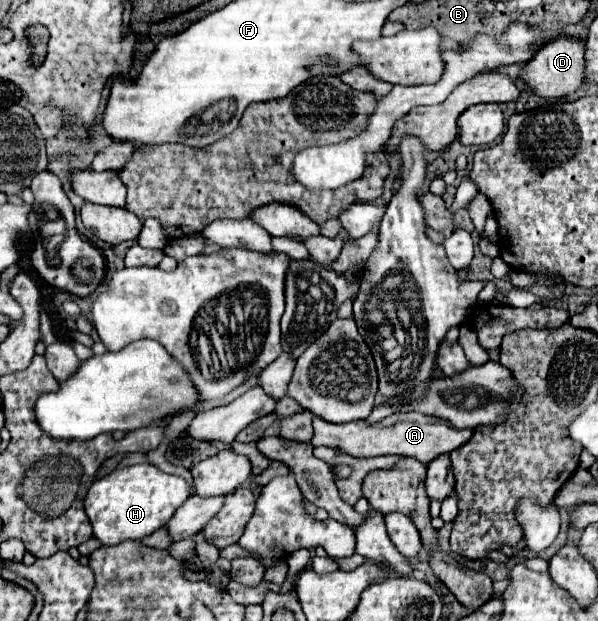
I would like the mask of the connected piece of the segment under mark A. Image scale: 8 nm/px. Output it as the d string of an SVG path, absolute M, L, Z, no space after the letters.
M397 412L391 414L377 424L369 424L367 420L353 420L347 424L331 424L321 418L313 418L313 446L329 446L337 448L345 454L359 456L359 458L371 458L371 456L381 456L381 454L399 454L399 456L413 456L423 464L429 464L441 454L449 454L455 448L463 446L471 436L473 430L465 428L459 430L451 422L435 416L425 416L421 412Z

